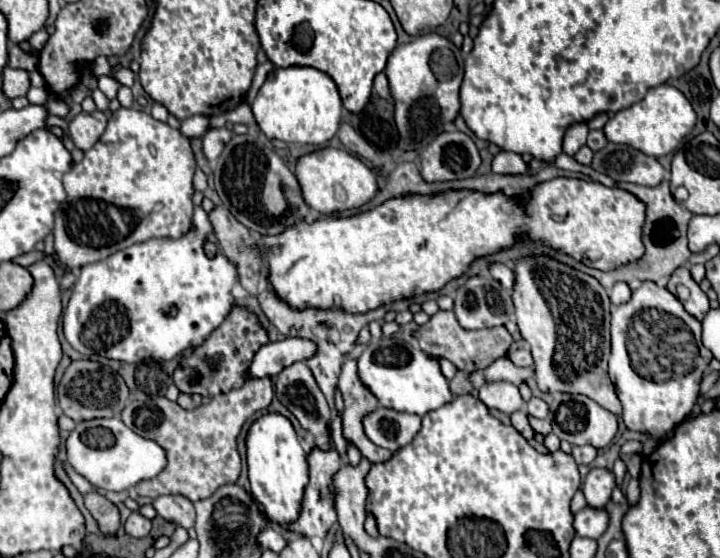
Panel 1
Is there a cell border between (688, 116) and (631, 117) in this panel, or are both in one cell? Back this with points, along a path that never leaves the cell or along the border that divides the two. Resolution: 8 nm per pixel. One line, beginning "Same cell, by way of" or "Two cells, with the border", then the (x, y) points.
Same cell, by way of (660, 119)

